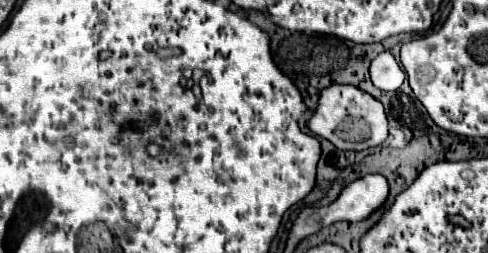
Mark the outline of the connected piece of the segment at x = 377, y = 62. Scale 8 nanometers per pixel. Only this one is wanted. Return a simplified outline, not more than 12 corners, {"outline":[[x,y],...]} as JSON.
{"outline":[[384,50],[374,58],[370,76],[380,90],[398,90],[404,70]]}

